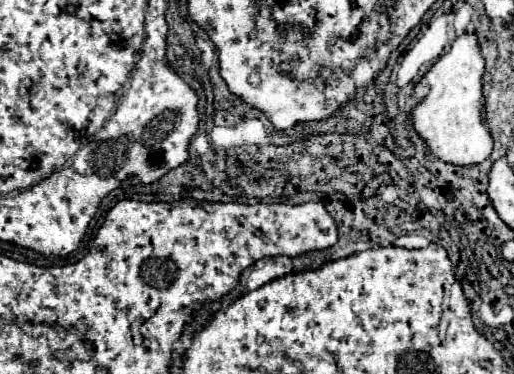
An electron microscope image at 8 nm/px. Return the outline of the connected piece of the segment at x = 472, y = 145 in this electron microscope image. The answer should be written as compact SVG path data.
M459 35L451 49L441 55L423 75L421 83L429 83L429 93L411 109L411 123L429 151L443 163L475 165L485 161L493 151L493 139L483 117L483 71L485 59L479 51L475 35Z

